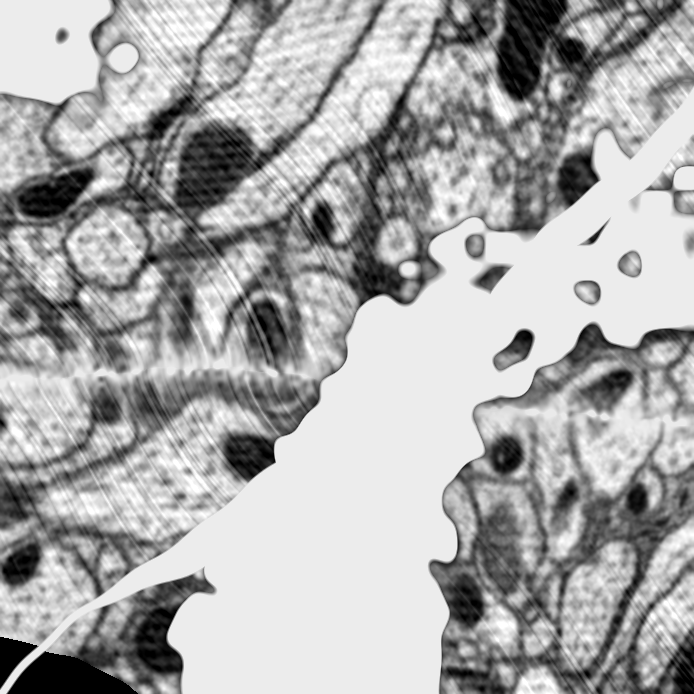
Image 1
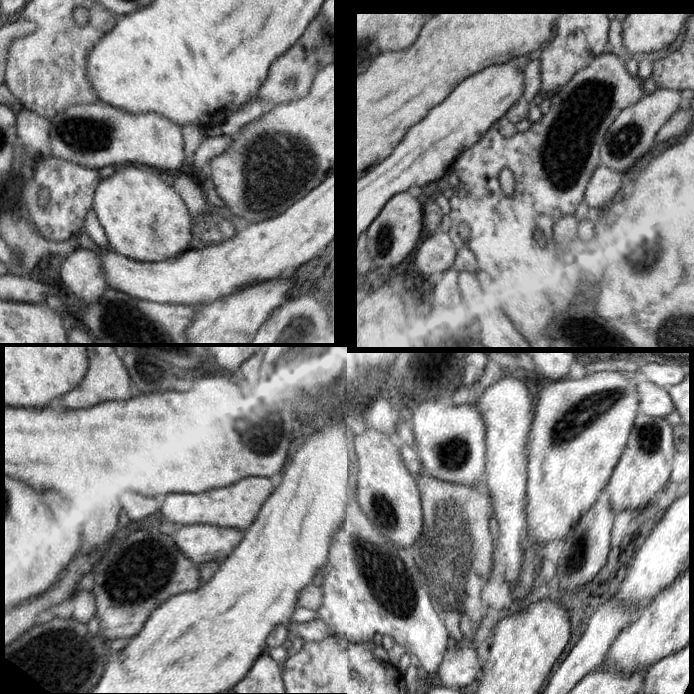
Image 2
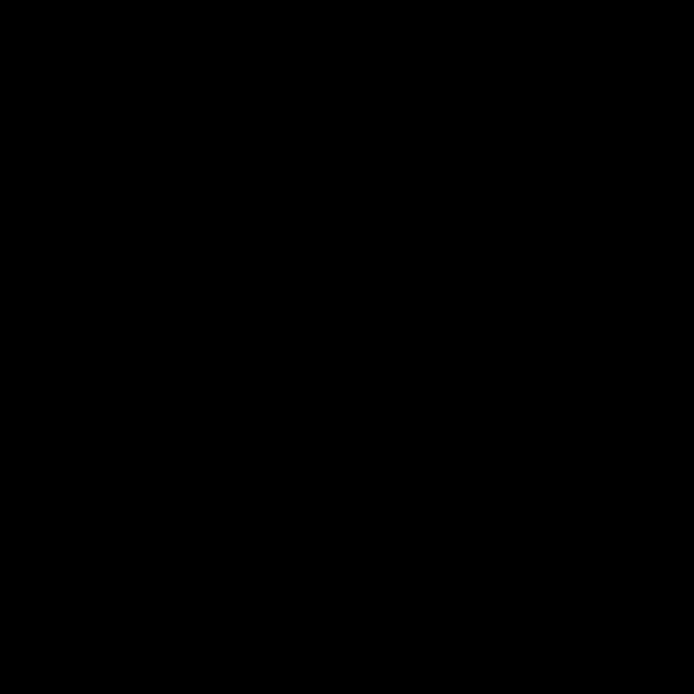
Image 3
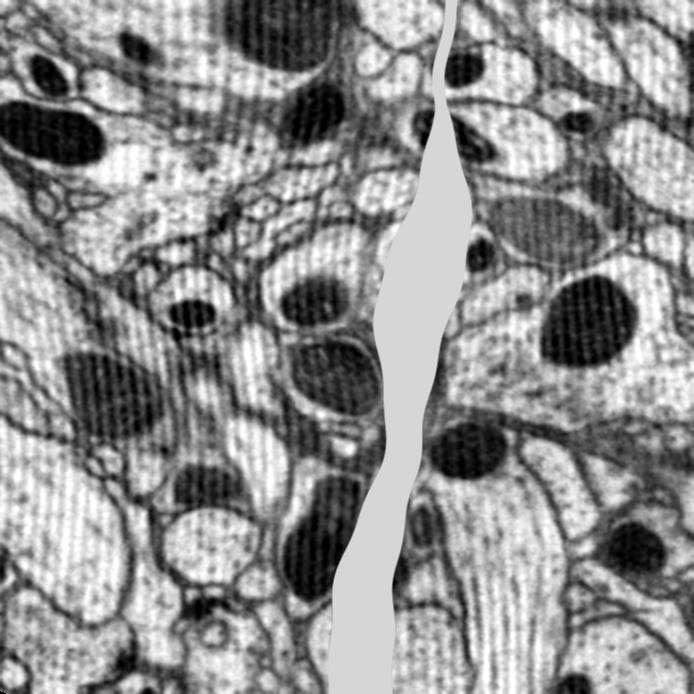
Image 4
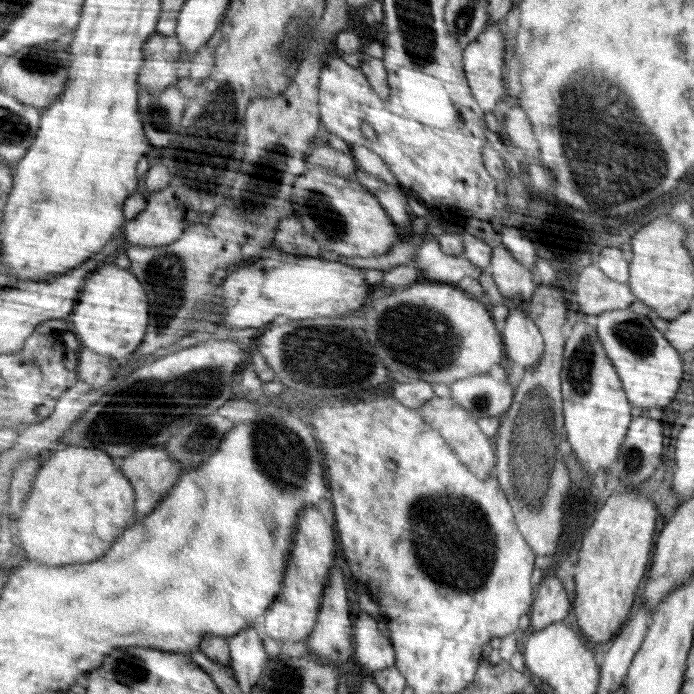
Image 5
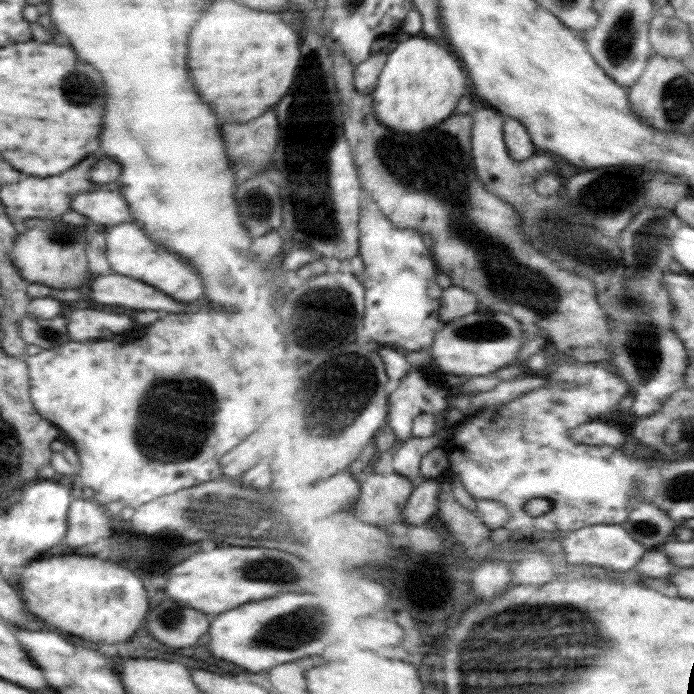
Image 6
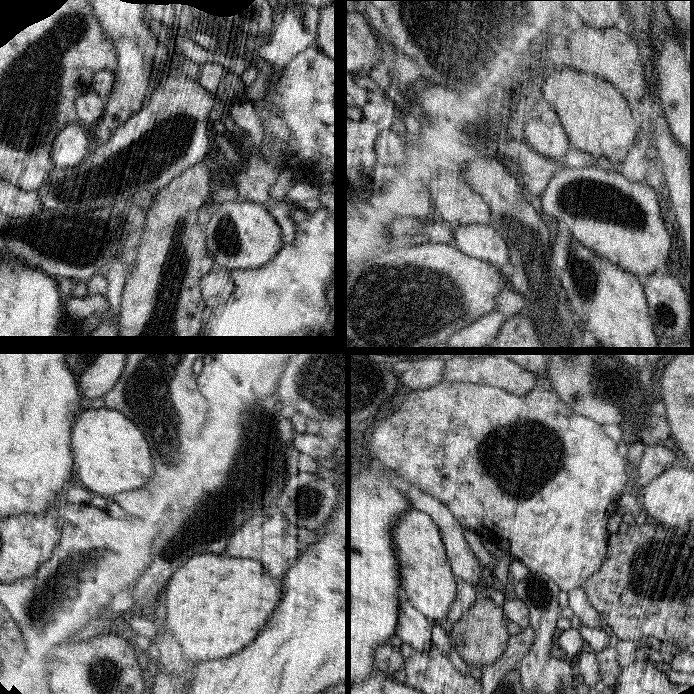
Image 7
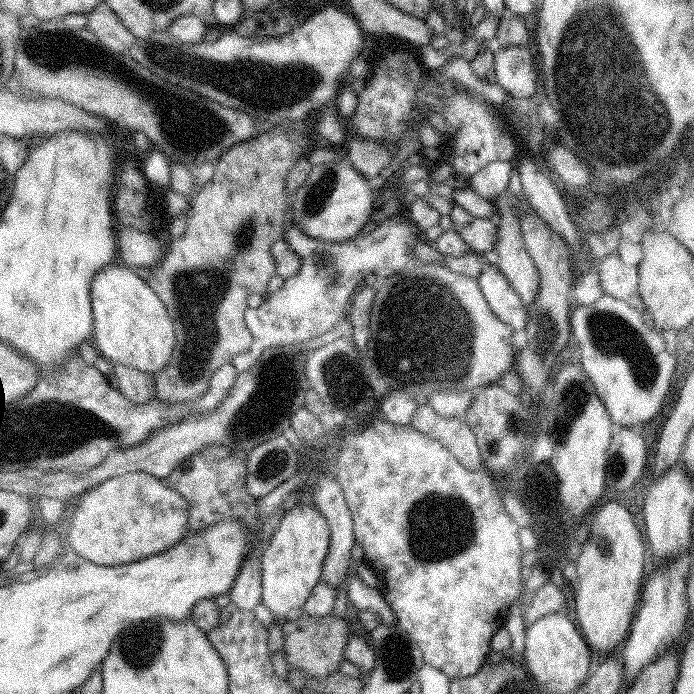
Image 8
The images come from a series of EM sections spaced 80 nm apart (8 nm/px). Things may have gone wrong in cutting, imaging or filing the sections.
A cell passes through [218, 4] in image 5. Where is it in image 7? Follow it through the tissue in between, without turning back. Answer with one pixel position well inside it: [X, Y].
[71, 145]

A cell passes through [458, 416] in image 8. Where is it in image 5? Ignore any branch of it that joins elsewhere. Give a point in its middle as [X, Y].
[486, 397]

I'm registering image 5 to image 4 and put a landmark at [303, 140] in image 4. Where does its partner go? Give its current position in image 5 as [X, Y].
[533, 240]

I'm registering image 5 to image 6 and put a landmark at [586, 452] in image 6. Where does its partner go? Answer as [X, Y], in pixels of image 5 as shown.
[404, 96]

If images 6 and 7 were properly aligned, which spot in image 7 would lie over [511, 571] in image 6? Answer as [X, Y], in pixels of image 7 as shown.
[413, 95]

